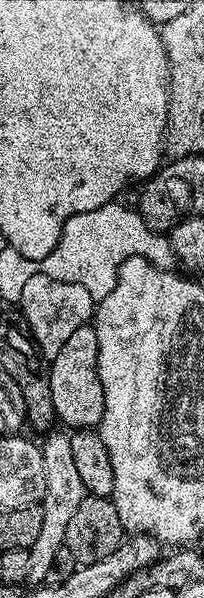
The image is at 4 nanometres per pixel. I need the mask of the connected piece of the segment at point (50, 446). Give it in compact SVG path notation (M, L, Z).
M49 431L44 434L45 441L40 442L41 454L43 455L43 471L47 474L47 487L45 496L39 504L43 511L43 527L39 530L35 543L31 543L29 551L29 576L34 582L45 581L47 571L51 571L51 563L55 563L55 551L63 548L67 526L71 518L79 508L79 503L87 496L83 482L75 467L73 452L71 451L71 439L65 431Z

